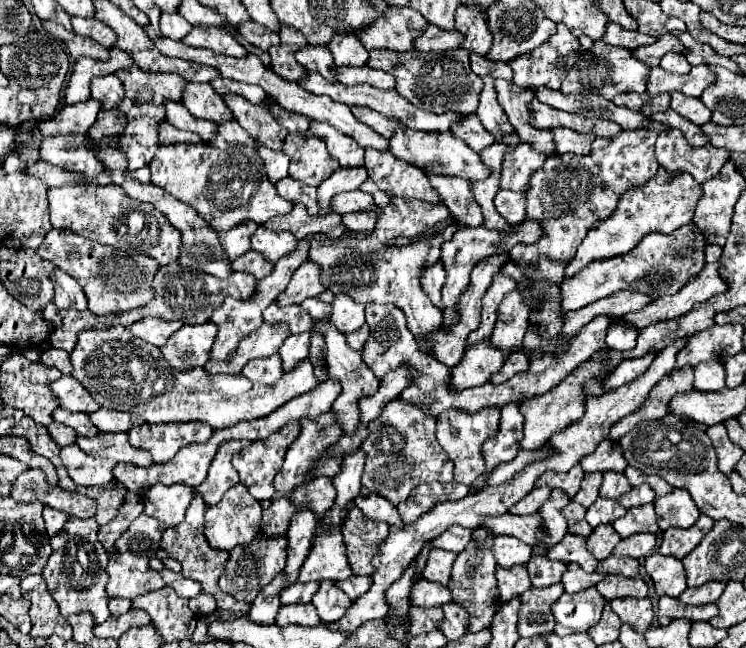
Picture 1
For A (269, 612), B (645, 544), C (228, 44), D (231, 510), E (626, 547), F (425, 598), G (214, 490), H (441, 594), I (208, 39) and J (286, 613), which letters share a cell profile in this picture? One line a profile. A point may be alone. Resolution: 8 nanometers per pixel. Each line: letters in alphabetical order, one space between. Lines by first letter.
A
B E
C I
D
F H
G
J

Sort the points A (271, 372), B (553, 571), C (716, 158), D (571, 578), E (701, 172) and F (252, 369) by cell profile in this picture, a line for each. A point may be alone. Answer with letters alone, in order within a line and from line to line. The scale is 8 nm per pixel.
A F
B
C E
D

